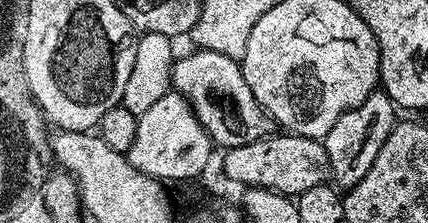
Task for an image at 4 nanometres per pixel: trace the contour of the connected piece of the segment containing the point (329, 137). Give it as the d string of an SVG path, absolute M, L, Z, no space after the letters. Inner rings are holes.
M376 90L368 98L364 98L360 106L336 118L336 126L328 130L324 143L330 163L330 175L339 189L349 190L352 186L356 186L356 182L360 182L360 178L364 178L364 174L372 170L372 162L376 162L376 154L380 154L380 146L384 146L388 134L395 126L394 112L396 113L394 101L386 95L385 91Z

